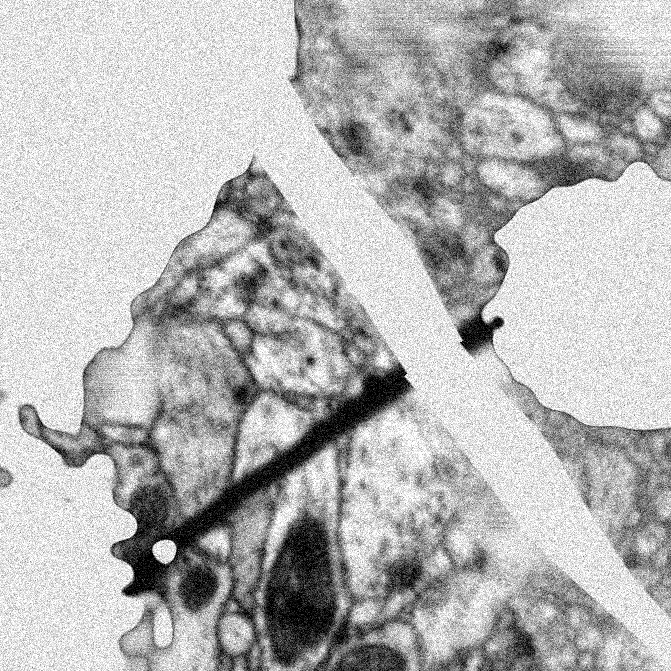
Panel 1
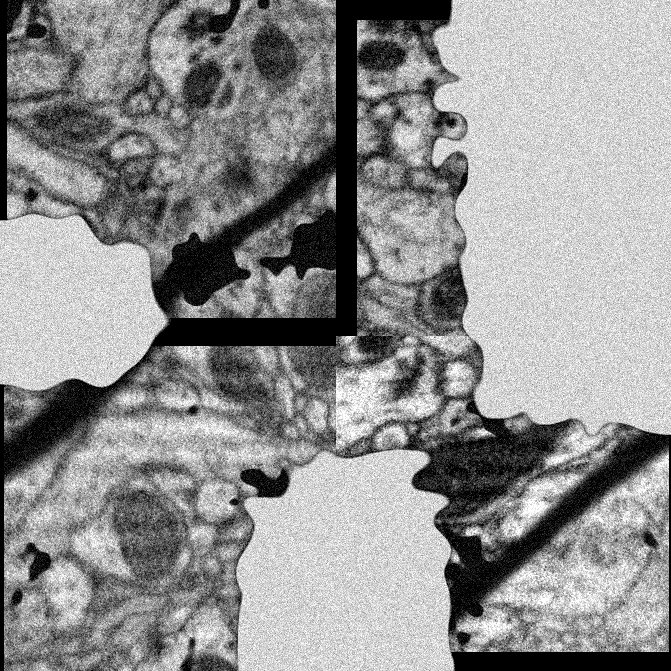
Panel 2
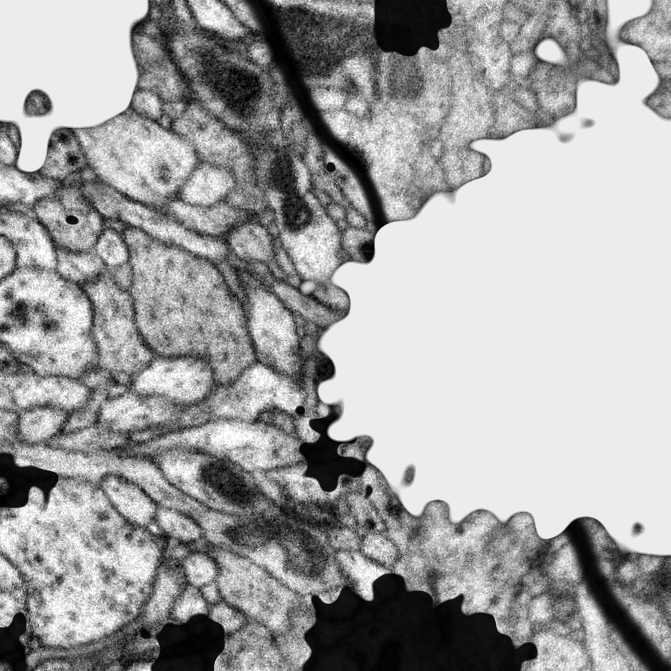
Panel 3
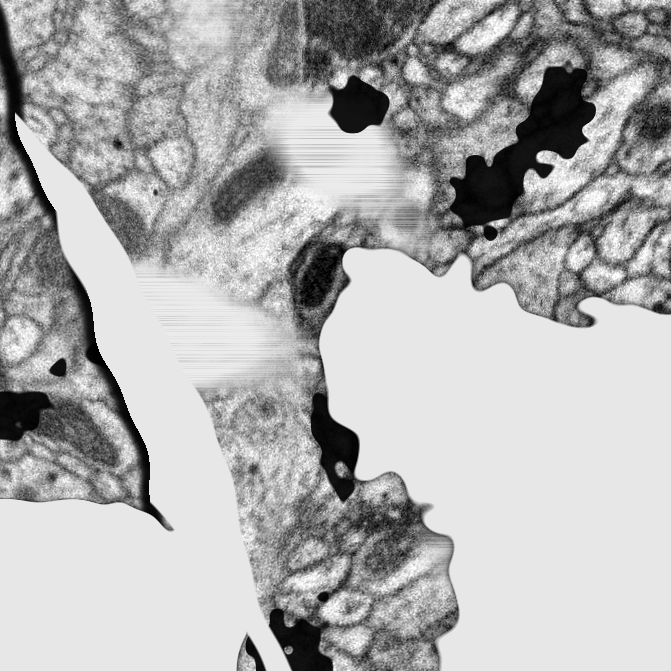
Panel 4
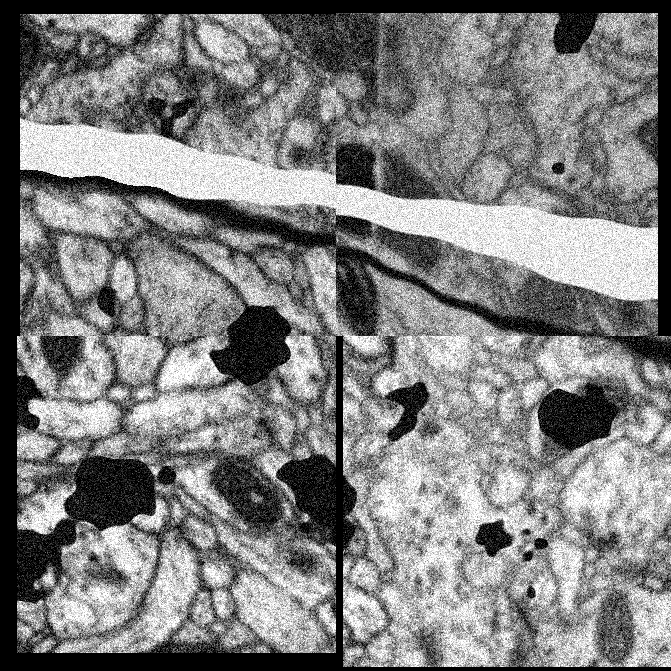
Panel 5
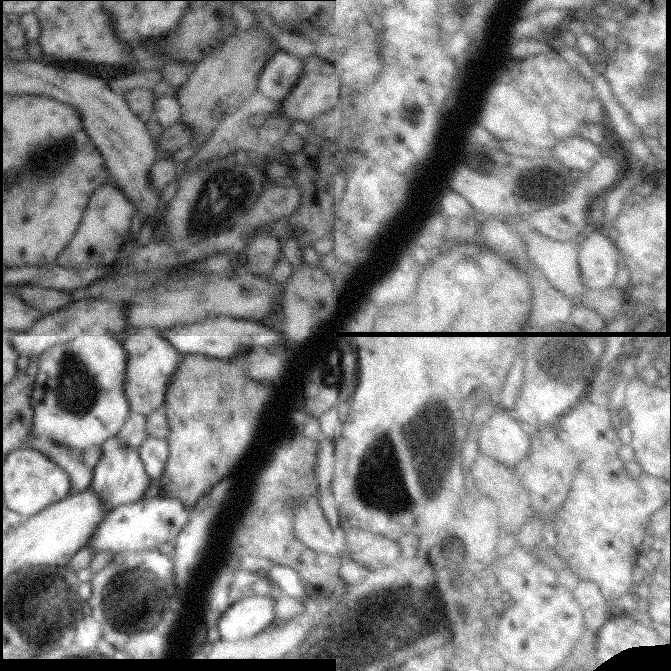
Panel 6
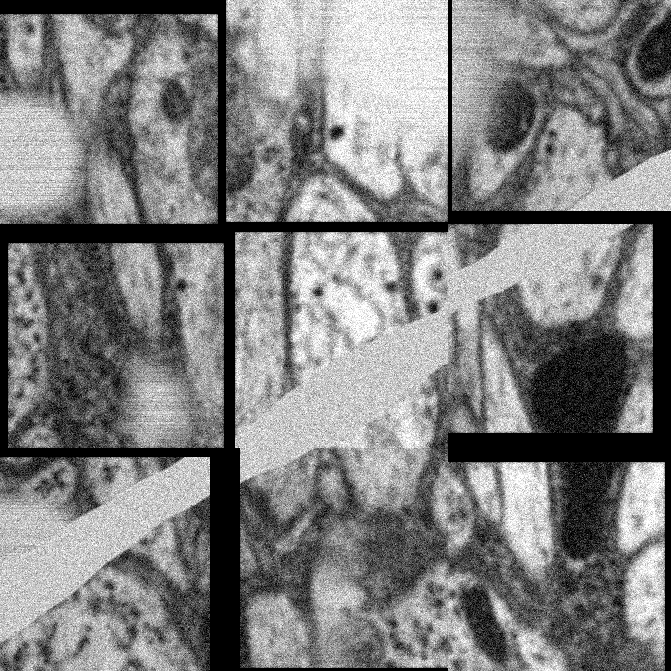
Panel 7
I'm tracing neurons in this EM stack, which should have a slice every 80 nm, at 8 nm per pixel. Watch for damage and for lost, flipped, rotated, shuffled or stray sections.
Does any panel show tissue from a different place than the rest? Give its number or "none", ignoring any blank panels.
7

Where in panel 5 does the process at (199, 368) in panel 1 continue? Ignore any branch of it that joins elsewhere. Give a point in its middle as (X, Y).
(191, 322)

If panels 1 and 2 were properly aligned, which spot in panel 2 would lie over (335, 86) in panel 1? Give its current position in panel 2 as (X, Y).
(208, 172)

